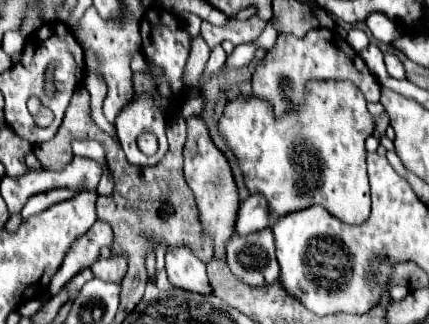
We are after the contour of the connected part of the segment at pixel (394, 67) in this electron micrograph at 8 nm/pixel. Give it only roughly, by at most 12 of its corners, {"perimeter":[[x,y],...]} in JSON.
{"perimeter":[[385,54],[384,61],[391,77],[403,79],[399,57]]}

